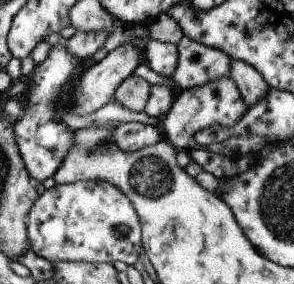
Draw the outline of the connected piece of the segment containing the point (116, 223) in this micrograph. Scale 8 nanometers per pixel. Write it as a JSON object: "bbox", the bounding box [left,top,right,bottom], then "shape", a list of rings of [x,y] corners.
{"bbox":[28,181,142,264],"shape":[[[85,181],[69,186],[55,185],[53,189],[45,191],[34,209],[30,211],[28,235],[31,247],[40,257],[52,262],[107,262],[122,261],[125,264],[137,263],[142,249],[142,223],[136,207],[132,201],[118,188],[109,182]]]}

